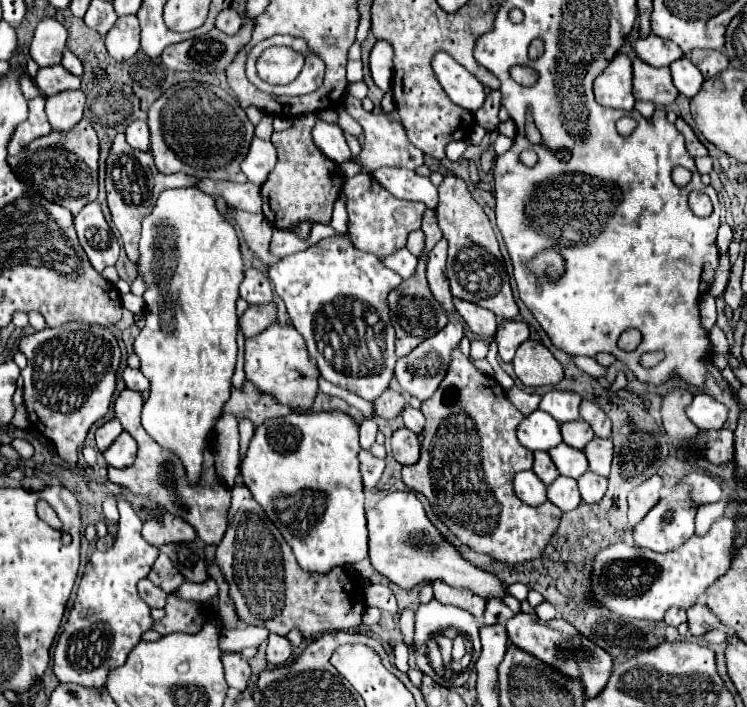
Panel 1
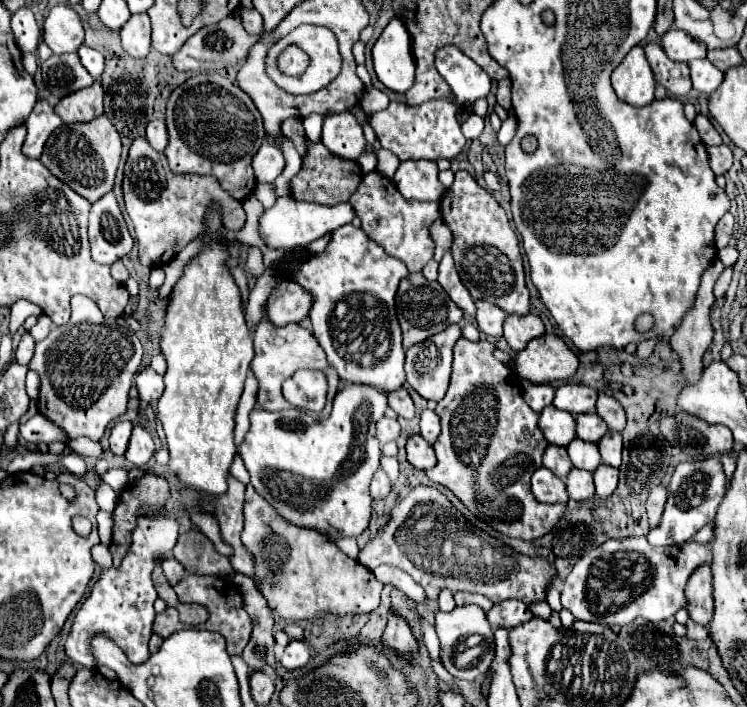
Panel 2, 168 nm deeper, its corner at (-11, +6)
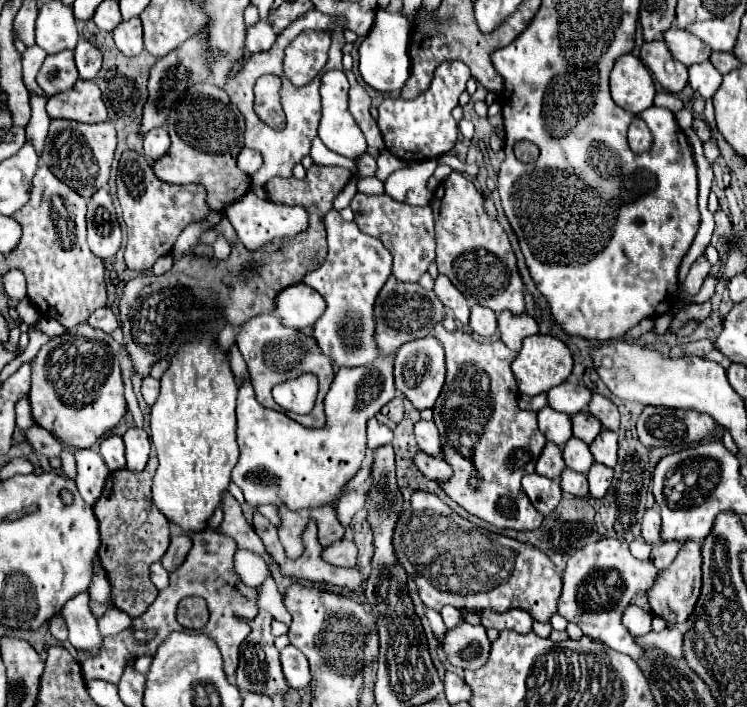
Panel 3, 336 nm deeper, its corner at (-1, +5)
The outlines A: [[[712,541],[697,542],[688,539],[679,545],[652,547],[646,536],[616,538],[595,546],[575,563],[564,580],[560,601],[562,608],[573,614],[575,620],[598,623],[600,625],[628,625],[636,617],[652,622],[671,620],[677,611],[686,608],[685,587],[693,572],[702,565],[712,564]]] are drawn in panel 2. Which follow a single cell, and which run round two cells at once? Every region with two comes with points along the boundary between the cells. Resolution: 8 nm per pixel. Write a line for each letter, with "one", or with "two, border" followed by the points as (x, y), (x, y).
A: one

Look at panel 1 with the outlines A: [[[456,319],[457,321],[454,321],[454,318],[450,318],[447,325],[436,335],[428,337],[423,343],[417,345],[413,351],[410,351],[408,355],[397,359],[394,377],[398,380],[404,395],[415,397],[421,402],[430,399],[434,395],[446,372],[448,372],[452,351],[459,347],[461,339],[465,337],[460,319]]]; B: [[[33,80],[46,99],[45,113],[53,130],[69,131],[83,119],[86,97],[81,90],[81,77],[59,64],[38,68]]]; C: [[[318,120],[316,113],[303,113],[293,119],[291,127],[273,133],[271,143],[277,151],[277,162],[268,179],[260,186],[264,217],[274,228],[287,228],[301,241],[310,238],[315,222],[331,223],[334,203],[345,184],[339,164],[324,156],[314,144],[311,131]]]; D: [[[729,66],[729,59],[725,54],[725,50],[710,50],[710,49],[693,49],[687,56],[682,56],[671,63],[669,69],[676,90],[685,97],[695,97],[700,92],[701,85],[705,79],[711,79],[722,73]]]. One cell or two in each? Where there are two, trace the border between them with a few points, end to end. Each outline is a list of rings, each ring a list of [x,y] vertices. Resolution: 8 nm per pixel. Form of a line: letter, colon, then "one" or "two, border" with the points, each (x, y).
A: one
B: two, border (80, 90), (66, 89), (45, 98)
C: two, border (313, 223), (309, 219), (303, 219), (288, 229)
D: two, border (688, 56), (689, 60), (705, 78)

